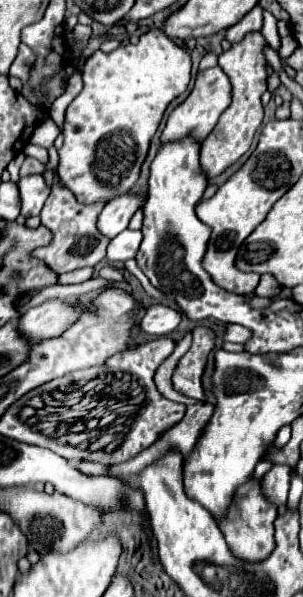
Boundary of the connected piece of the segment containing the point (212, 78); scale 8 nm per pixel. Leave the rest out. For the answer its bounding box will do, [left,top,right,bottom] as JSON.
[161,66,231,144]

